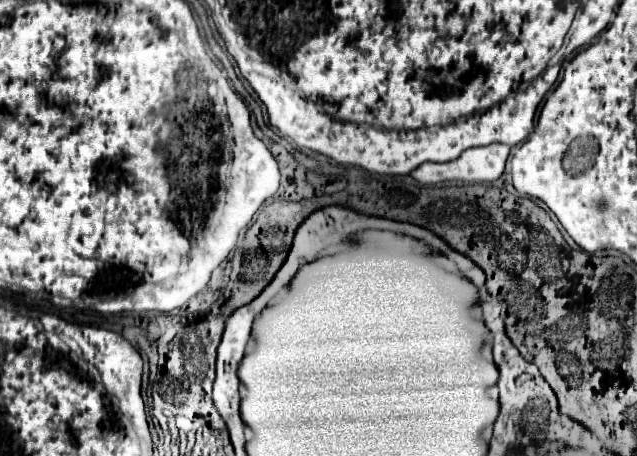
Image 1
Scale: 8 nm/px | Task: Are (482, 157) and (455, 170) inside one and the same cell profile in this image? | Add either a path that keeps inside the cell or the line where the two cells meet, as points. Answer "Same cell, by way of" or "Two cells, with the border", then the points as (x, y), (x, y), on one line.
Same cell, by way of (463, 167)

